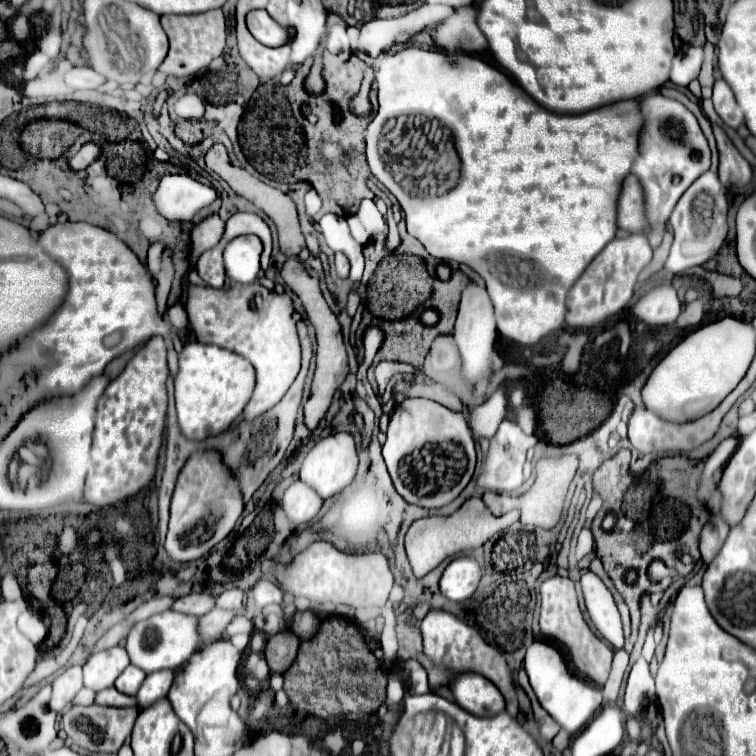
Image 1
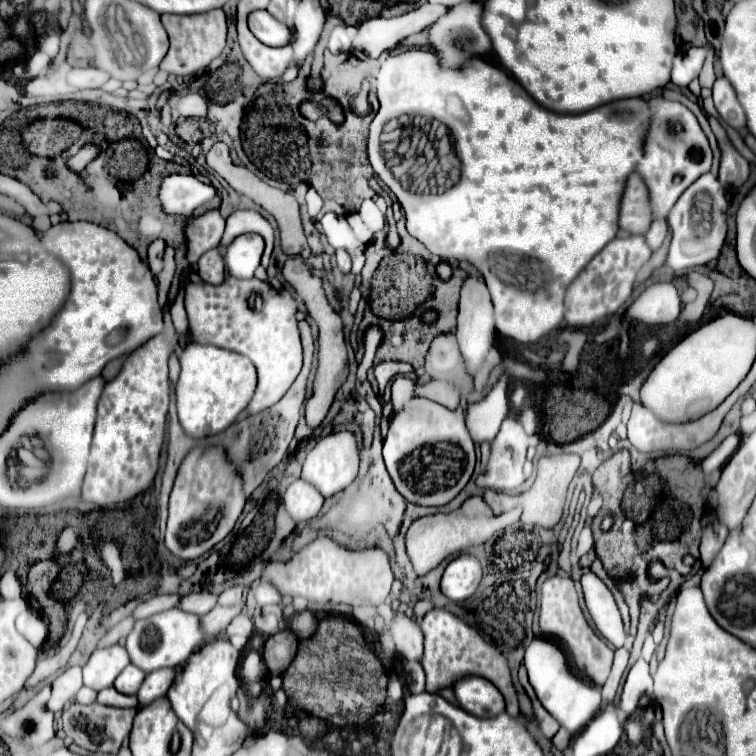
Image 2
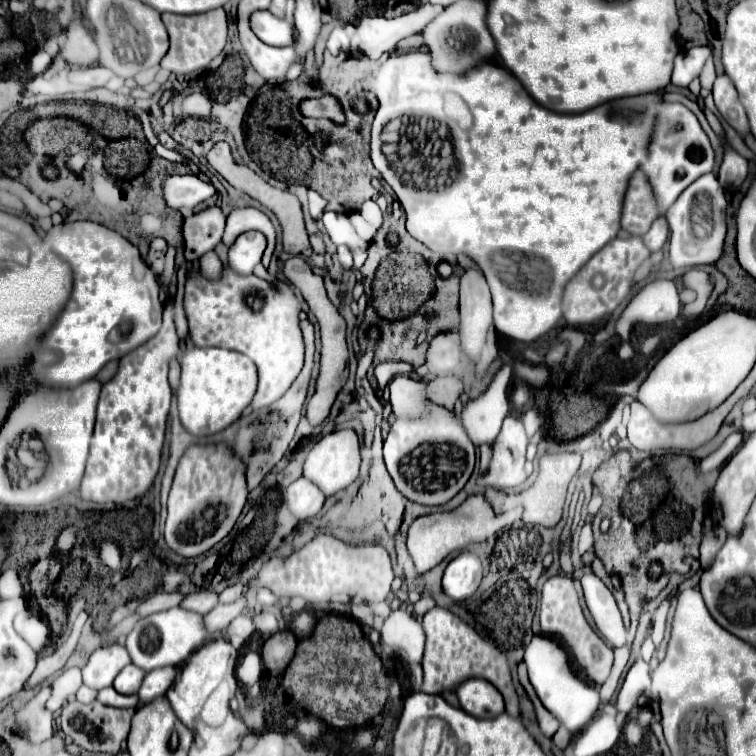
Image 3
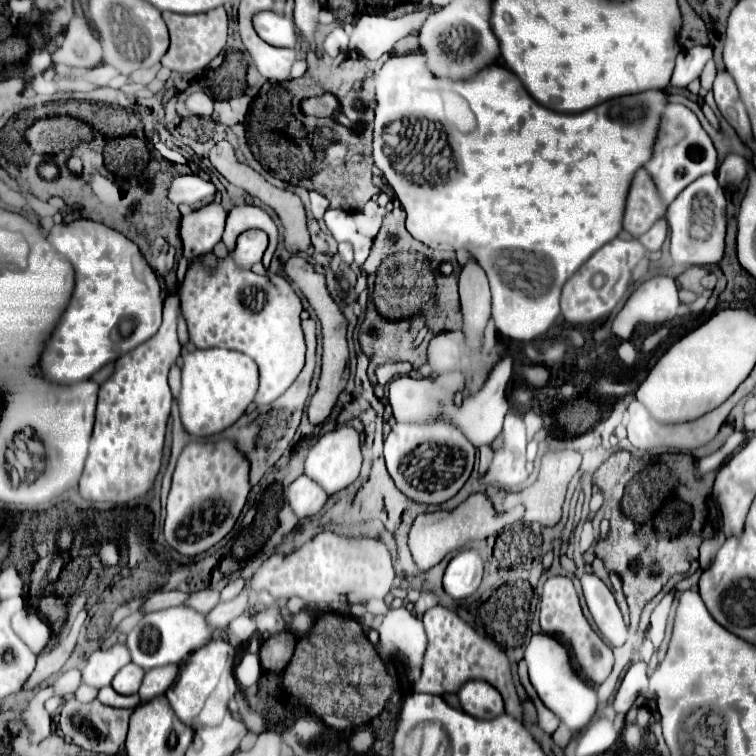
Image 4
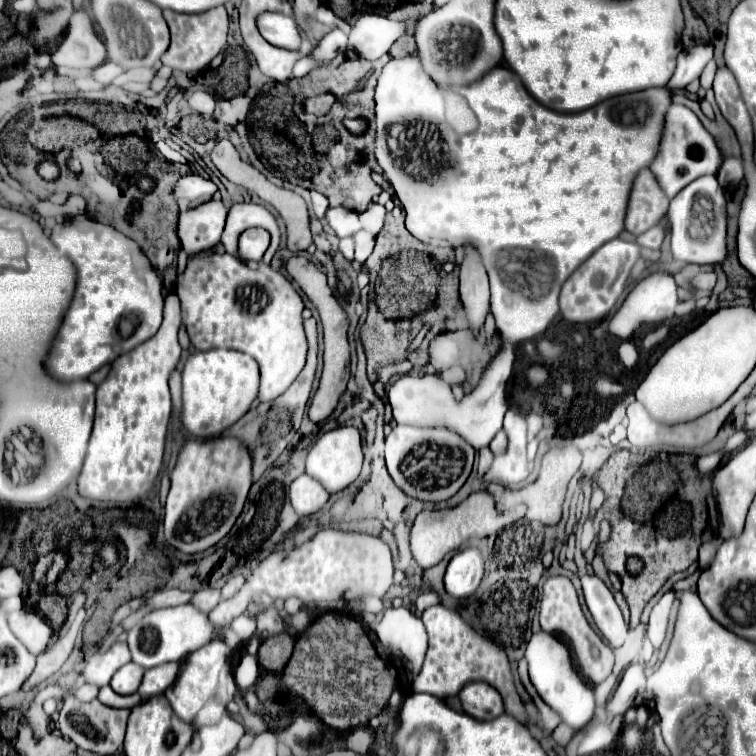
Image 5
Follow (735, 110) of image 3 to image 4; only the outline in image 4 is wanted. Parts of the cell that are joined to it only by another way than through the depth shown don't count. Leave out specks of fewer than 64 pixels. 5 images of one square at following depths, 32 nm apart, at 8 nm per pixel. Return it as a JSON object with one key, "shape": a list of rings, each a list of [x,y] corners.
{"shape":[[[720,70],[716,74],[714,98],[716,98],[716,104],[718,104],[720,112],[722,112],[722,116],[726,118],[726,122],[736,130],[742,144],[748,146],[748,140],[752,138],[750,118],[746,114],[746,108],[744,108],[740,96],[738,96],[736,82],[732,80],[732,76],[726,70]]]}

